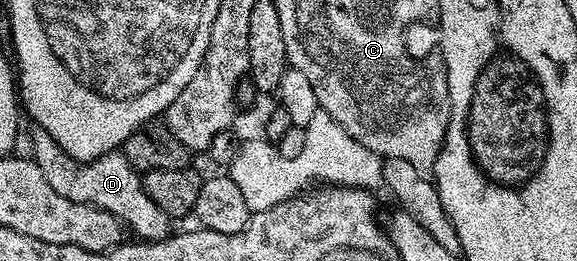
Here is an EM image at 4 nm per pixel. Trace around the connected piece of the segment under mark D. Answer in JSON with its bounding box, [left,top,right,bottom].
[31,131,172,243]

